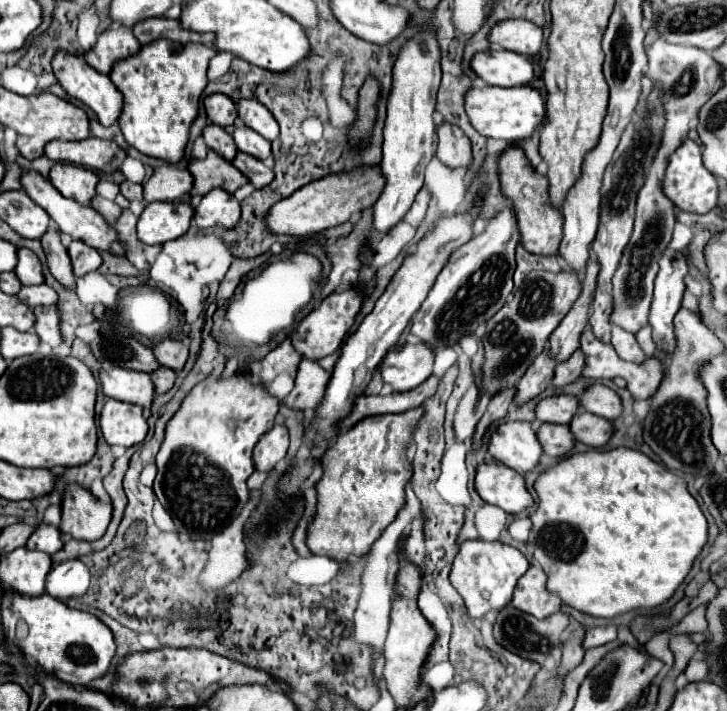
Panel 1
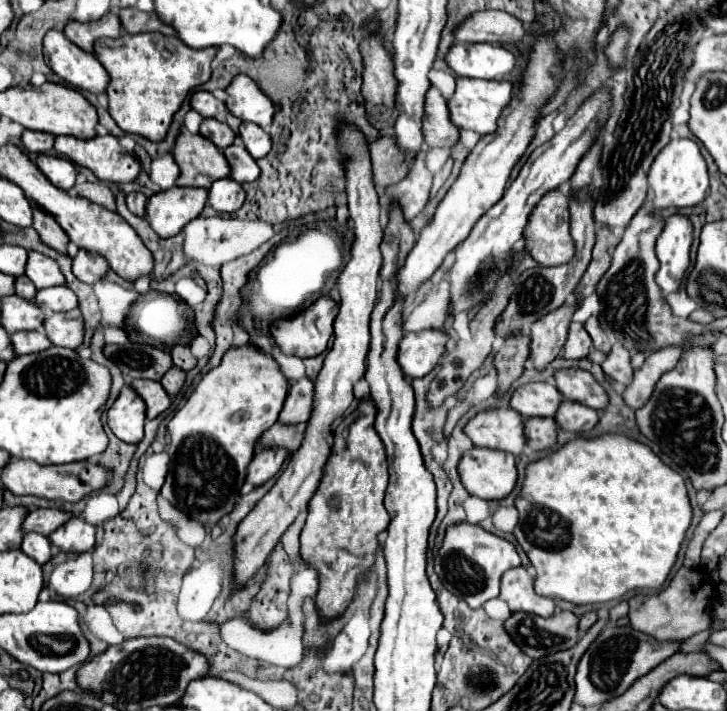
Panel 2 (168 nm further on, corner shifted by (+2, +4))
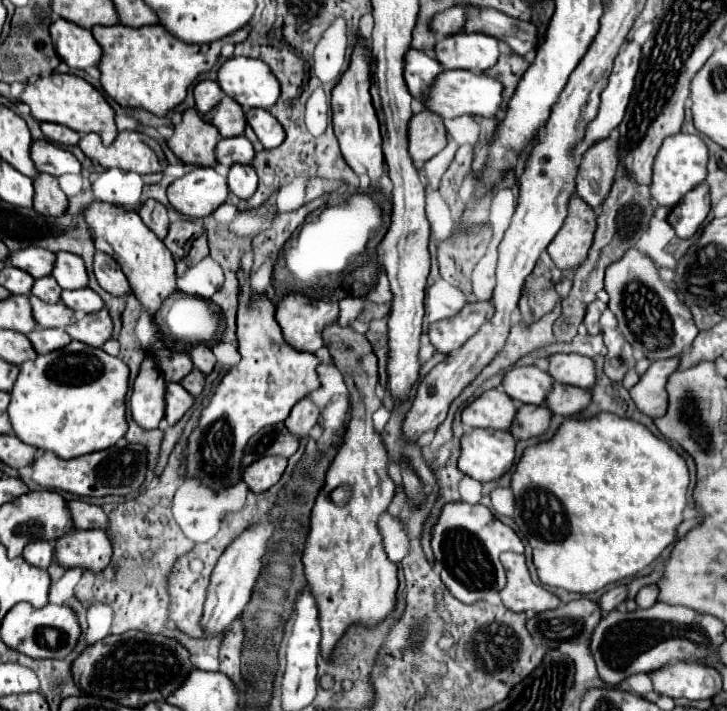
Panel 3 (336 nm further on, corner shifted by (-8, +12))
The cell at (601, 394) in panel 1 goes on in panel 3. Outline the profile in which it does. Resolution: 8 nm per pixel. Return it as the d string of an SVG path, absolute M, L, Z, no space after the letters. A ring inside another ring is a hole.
M555 353L549 355L547 361L547 373L557 383L575 385L581 389L591 389L591 385L595 383L595 365L589 357L575 353Z

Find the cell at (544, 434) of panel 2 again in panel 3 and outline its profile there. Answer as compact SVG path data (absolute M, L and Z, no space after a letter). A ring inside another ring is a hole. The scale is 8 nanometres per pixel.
M521 405L517 409L515 423L511 425L511 435L515 439L529 439L539 437L549 427L551 411L543 405Z

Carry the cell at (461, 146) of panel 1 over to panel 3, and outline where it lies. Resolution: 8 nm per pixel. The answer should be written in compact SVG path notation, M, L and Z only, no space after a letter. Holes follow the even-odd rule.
M411 49L411 51L407 53L403 75L405 75L405 83L407 83L407 87L409 87L409 93L411 93L415 99L421 101L421 99L425 97L425 91L429 89L431 81L433 81L439 73L443 73L443 67L441 67L435 59L427 57L423 51Z

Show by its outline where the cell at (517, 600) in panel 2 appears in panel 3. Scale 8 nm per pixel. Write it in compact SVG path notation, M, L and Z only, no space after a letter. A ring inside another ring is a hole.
M503 553L501 563L507 571L507 585L499 591L503 605L515 613L543 613L547 609L559 607L559 597L541 585L533 583L525 557L515 553Z

